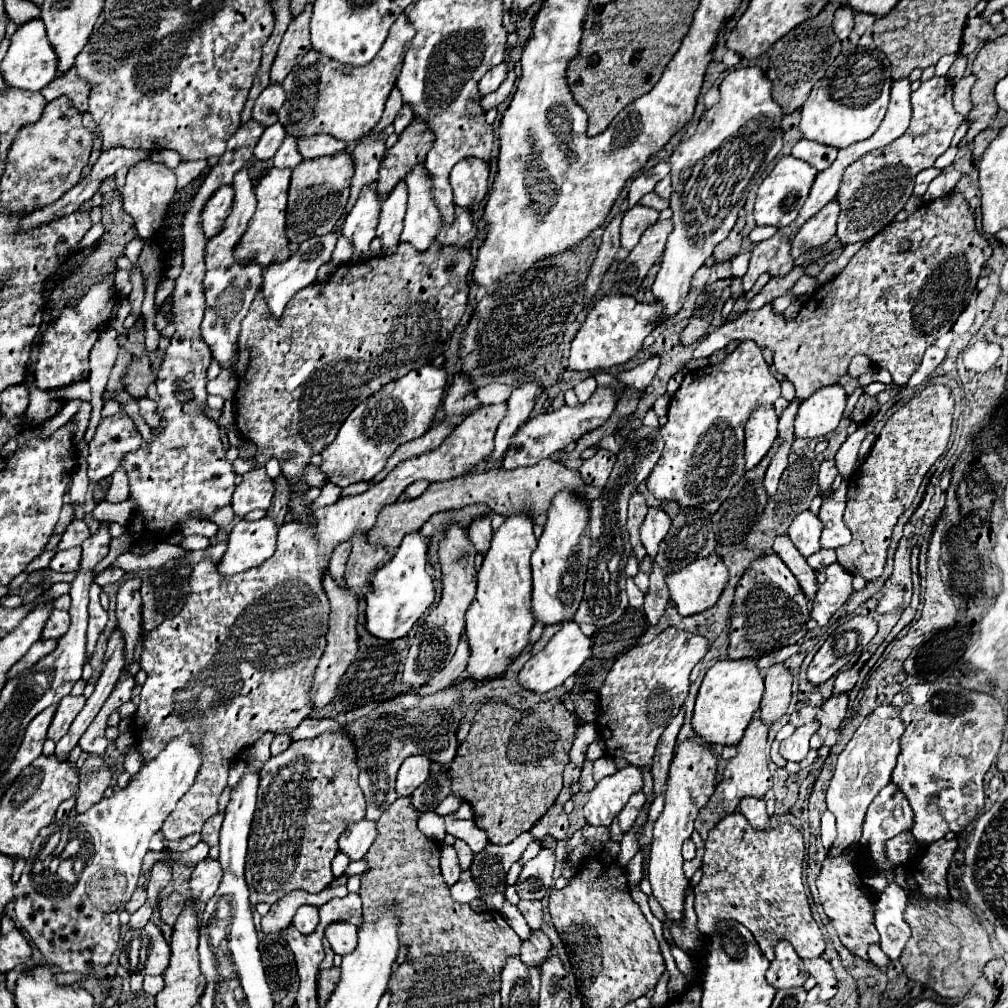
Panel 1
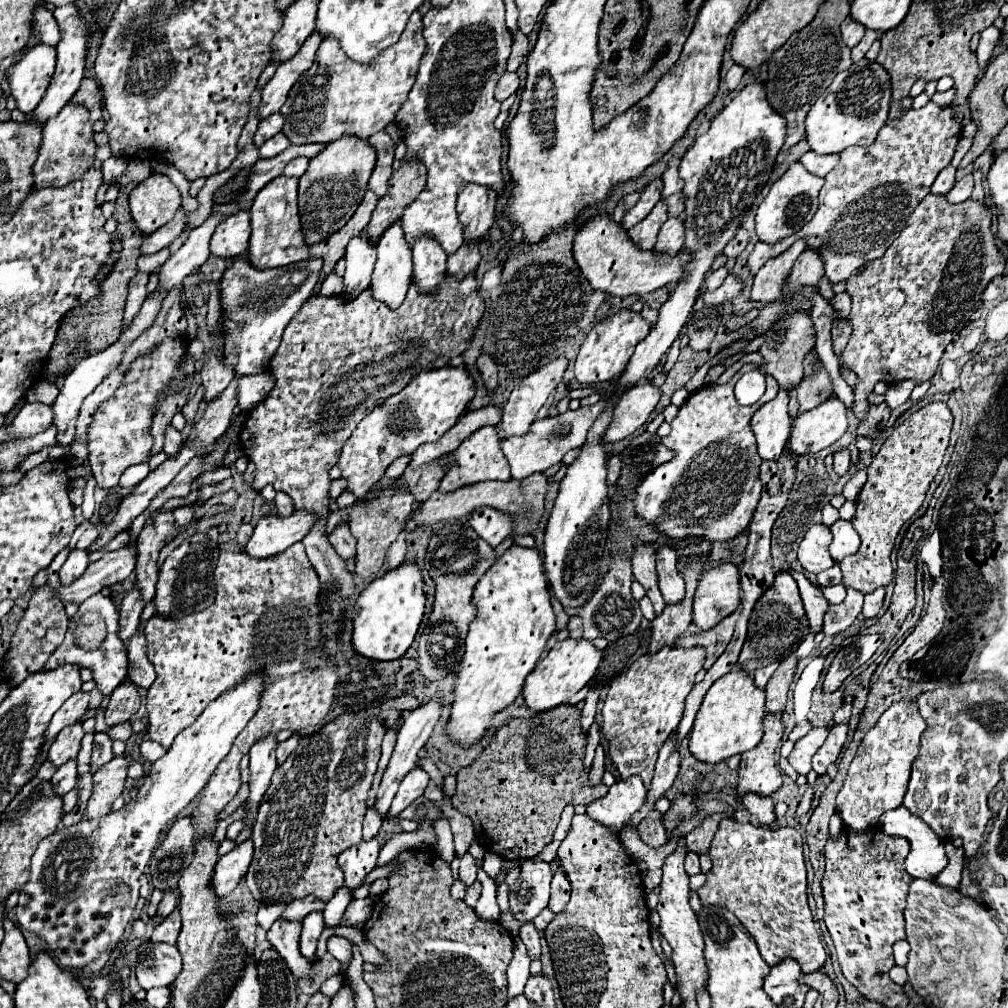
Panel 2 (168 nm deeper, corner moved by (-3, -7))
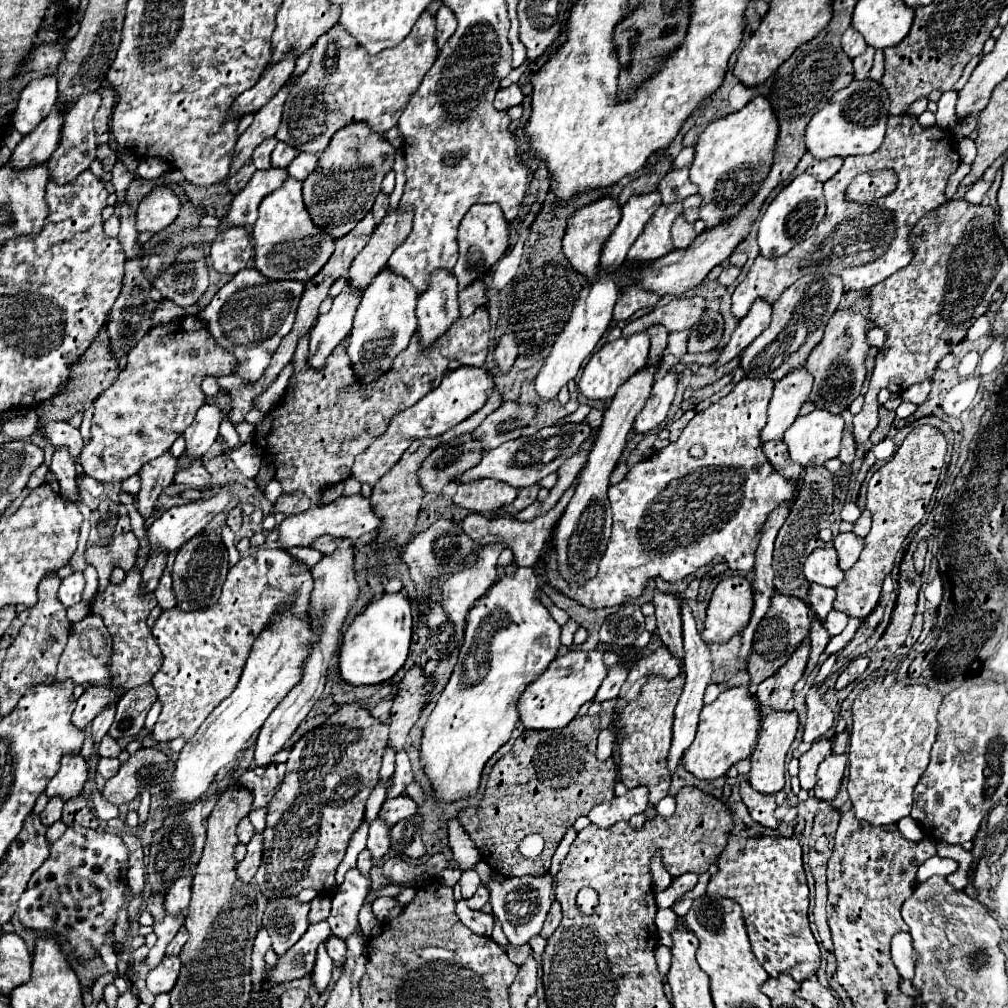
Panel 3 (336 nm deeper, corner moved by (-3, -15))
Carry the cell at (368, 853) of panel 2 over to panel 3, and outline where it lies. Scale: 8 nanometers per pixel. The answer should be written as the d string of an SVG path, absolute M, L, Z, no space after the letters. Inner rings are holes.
M359 869L347 871L341 889L337 891L337 895L331 897L333 907L327 921L331 925L333 935L347 939L351 933L359 933L357 915L365 901L367 889L369 889L369 877L365 877Z

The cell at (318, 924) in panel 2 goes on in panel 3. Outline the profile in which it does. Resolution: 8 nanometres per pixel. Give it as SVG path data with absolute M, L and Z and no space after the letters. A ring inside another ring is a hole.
M327 921L311 925L305 931L305 935L285 955L281 955L277 959L275 967L269 967L265 971L265 983L263 985L269 987L271 983L285 983L285 981L293 981L293 979L301 979L305 975L311 975L313 965L315 965L317 947L329 935L331 935L331 931L329 931Z

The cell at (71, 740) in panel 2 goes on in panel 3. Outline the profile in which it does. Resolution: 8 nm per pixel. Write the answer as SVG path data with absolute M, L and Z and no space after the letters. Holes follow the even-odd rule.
M65 755L61 759L59 773L49 781L47 785L47 797L61 797L63 801L69 801L77 795L81 795L87 781L87 765L83 755Z

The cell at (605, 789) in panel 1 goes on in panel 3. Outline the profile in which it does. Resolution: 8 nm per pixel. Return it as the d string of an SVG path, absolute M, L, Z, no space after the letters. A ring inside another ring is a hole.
M637 787L637 789L629 789L627 795L623 797L615 797L609 803L599 803L589 811L589 821L595 823L597 827L611 827L617 821L625 821L631 819L637 813L643 813L647 809L647 801L649 799L649 789L647 787Z

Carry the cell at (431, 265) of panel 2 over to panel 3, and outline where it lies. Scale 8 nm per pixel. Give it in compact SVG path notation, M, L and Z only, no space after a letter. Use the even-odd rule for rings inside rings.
M435 271L433 281L429 285L429 289L417 299L417 319L419 319L419 327L417 327L417 337L421 343L421 349L429 349L433 347L435 339L441 337L451 325L453 321L459 317L459 303L457 303L457 279L449 273L449 271Z

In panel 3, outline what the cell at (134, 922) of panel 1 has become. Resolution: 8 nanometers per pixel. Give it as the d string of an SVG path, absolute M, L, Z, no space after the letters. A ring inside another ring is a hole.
M187 871L185 875L177 877L175 883L171 885L171 889L165 897L165 909L169 911L169 915L187 911L189 899L191 899L191 881L193 881L193 871Z

